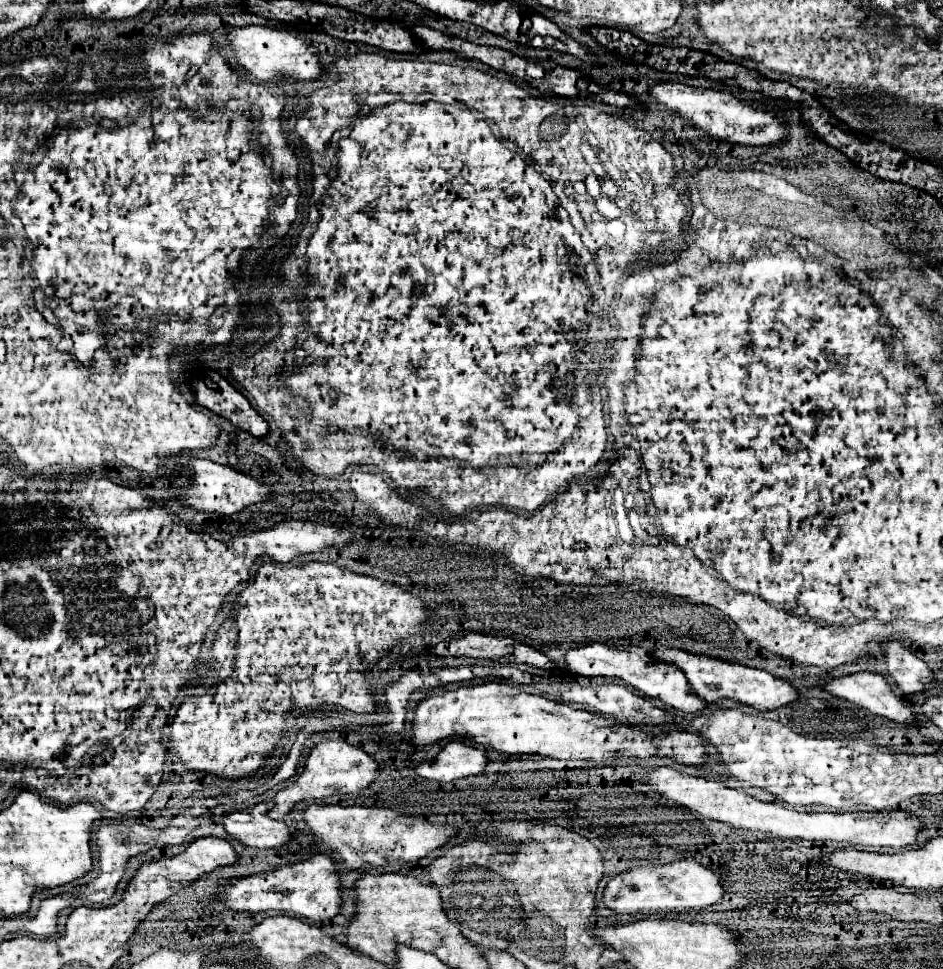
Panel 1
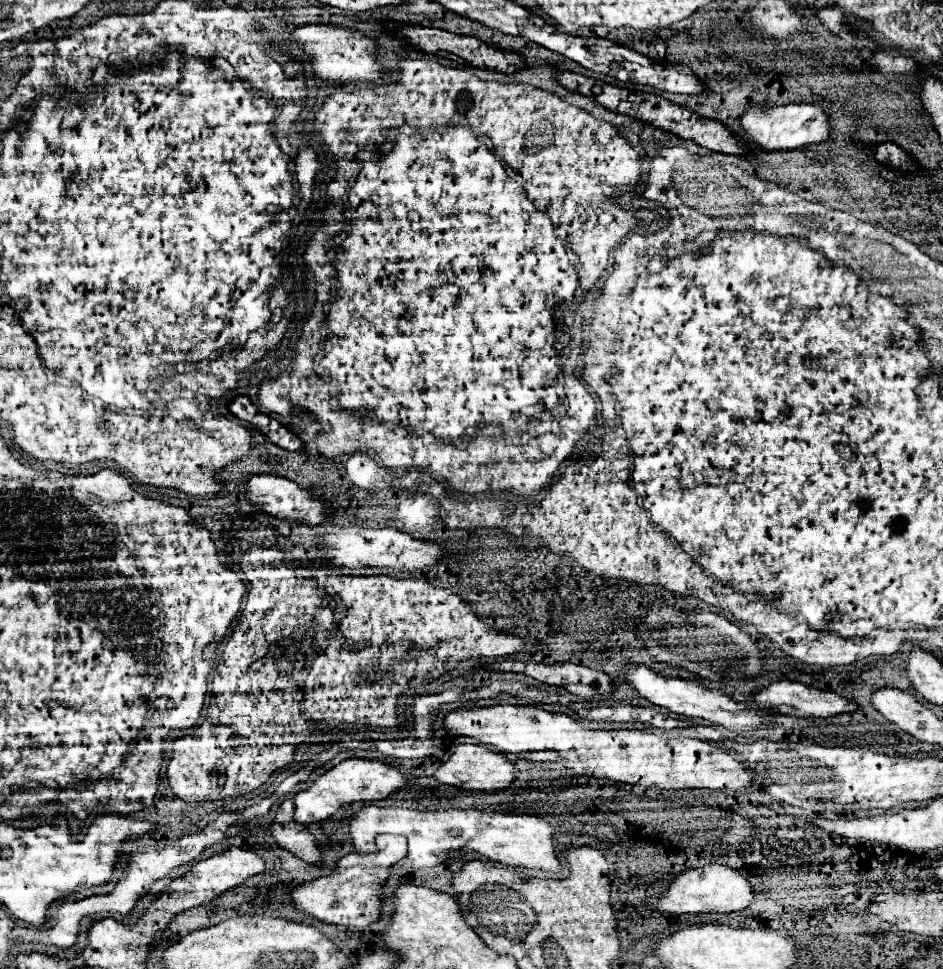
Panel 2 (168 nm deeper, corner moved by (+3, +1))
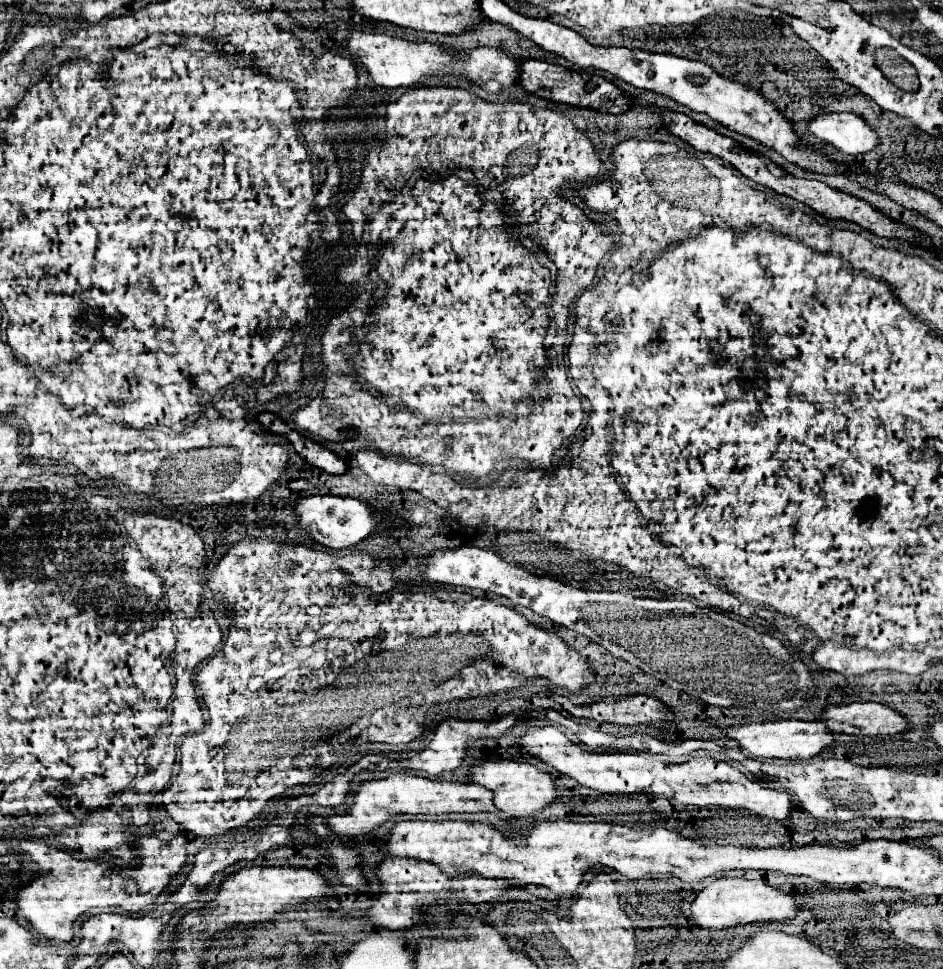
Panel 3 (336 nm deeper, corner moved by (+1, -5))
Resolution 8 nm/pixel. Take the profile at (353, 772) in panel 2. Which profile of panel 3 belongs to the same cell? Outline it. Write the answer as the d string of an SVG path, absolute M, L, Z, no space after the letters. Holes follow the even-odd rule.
M392 773L386 779L370 779L362 781L360 789L354 793L354 803L350 811L344 815L328 815L326 827L336 835L364 835L378 829L378 825L392 821L396 813L458 813L458 811L496 811L492 803L492 793L480 785L464 785L464 783L446 783L424 779L408 773Z

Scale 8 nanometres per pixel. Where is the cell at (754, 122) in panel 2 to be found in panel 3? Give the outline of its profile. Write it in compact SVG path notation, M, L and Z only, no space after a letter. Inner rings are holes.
M820 113L808 119L808 133L846 155L858 155L878 145L878 135L854 113Z

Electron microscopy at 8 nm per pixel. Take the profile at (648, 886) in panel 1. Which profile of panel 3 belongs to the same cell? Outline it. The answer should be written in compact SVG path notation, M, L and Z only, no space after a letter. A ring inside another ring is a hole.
M718 877L712 885L704 887L690 907L690 917L698 927L706 929L726 929L732 925L746 923L766 923L766 921L784 921L796 915L796 903L790 895L776 891L764 881L750 881L744 877Z

